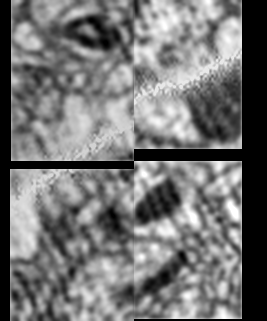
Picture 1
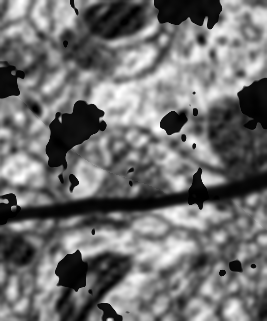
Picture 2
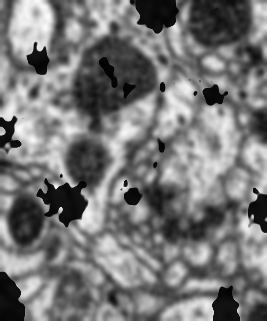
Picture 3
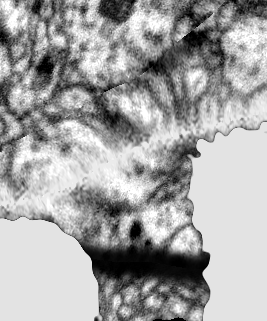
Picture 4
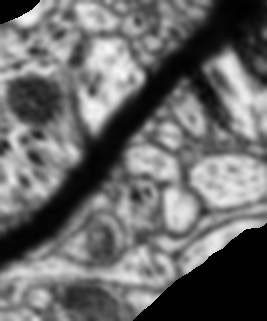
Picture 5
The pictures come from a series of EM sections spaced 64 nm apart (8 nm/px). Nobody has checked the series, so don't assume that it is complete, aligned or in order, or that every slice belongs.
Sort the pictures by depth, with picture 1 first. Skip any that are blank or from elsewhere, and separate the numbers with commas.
1, 3, 2, 5, 4

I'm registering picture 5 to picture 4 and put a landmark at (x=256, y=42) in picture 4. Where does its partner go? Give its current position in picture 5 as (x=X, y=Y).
(x=244, y=174)

